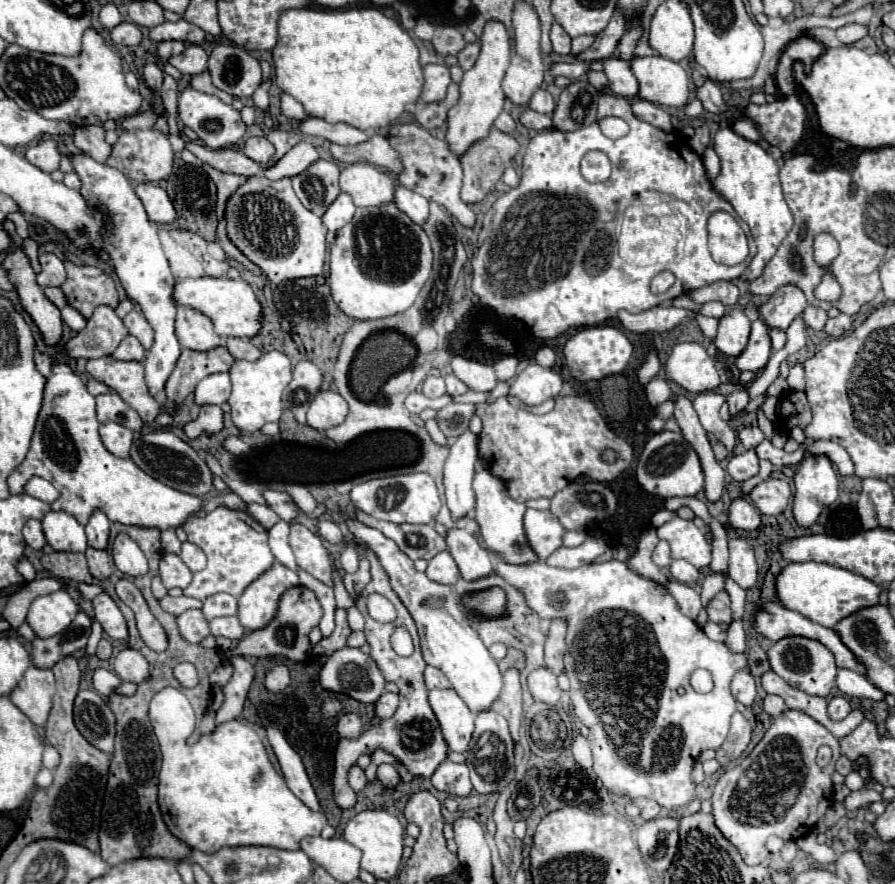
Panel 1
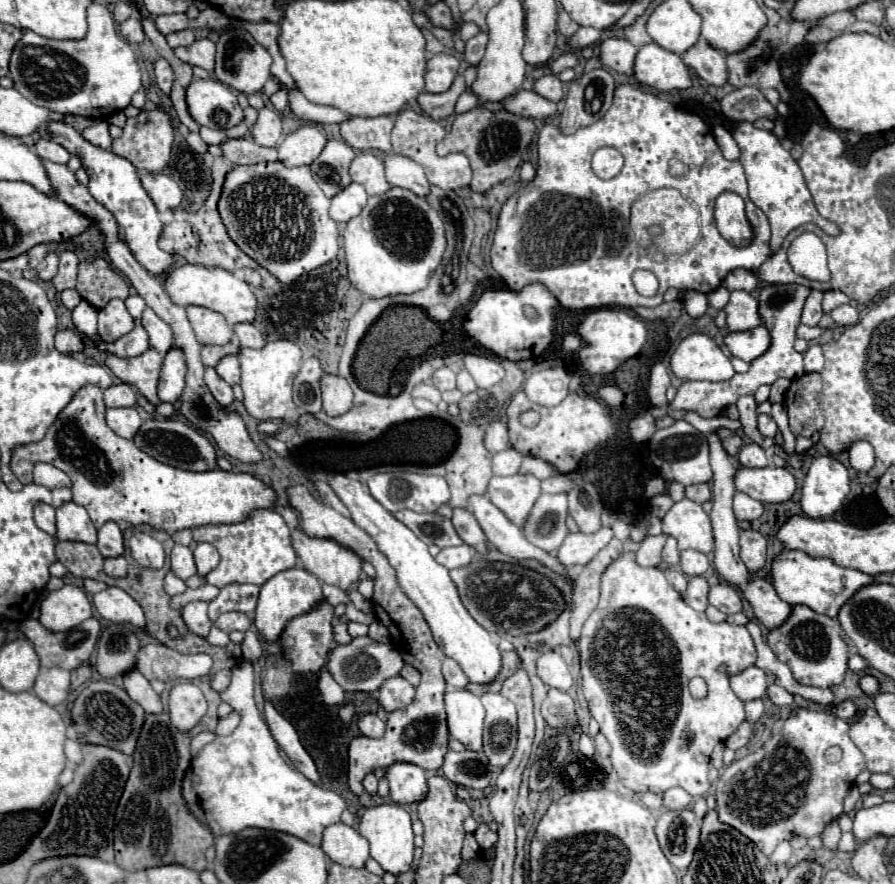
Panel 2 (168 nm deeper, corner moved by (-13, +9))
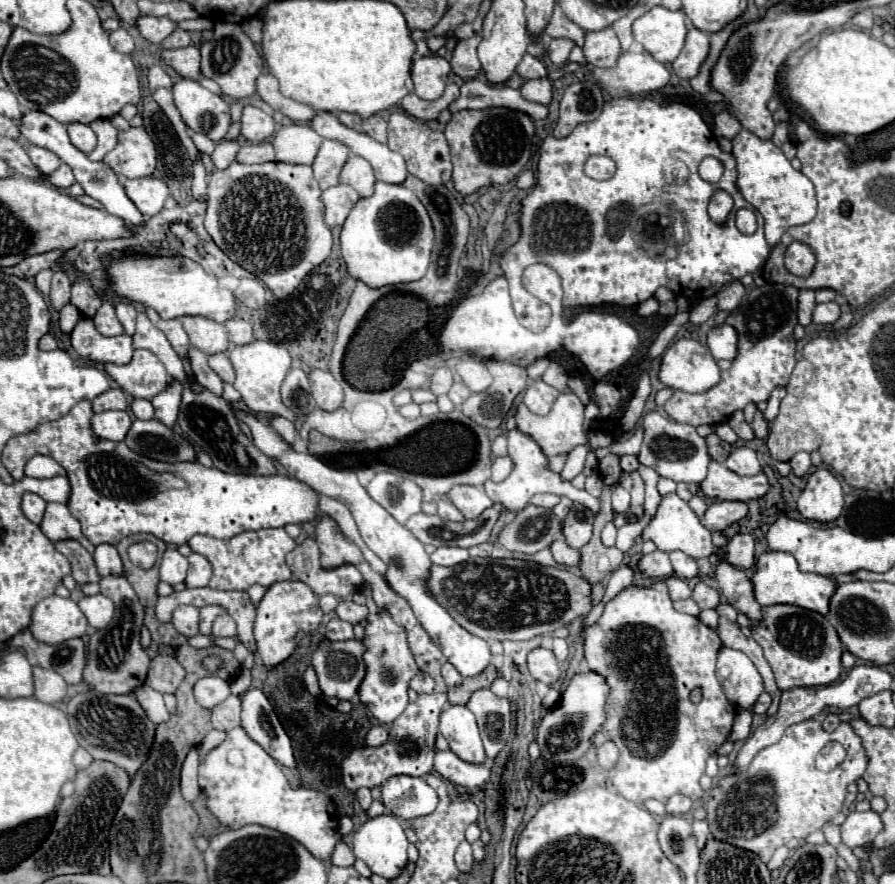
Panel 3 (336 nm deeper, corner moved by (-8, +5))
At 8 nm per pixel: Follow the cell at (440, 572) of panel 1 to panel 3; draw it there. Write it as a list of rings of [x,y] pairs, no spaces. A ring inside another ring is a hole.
[[[422,543],[424,551],[428,553],[430,561],[436,565],[444,565],[444,567],[452,567],[458,565],[462,561],[468,561],[468,549],[460,549],[460,547],[434,547],[432,543]]]

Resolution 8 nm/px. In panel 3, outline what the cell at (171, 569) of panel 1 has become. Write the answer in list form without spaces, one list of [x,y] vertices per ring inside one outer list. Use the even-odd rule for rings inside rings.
[[[166,549],[160,563],[160,581],[170,585],[182,583],[186,579],[186,571],[188,571],[188,559],[180,555],[176,549]]]

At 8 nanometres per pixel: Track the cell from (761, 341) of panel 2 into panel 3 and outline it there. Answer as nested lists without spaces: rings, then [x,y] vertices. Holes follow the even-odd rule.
[[[718,325],[708,333],[708,349],[714,359],[734,359],[738,353],[736,331],[730,325]]]

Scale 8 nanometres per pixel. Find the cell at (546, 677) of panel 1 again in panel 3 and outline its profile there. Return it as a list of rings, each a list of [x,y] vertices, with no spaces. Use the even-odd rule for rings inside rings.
[[[536,647],[534,651],[530,651],[528,669],[530,669],[534,679],[548,683],[548,685],[556,683],[560,677],[560,667],[558,667],[554,653],[550,649],[544,649],[544,647]]]

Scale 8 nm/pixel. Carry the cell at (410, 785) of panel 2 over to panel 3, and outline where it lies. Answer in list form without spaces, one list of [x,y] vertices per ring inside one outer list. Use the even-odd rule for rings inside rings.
[[[396,775],[382,783],[382,803],[400,819],[416,819],[436,809],[438,795],[422,777]]]

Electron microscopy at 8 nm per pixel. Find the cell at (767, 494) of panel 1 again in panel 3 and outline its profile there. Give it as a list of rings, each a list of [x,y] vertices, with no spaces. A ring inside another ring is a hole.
[[[712,461],[706,479],[700,483],[704,497],[720,501],[750,501],[768,493],[770,483],[764,473],[742,477],[730,471],[726,465]]]

